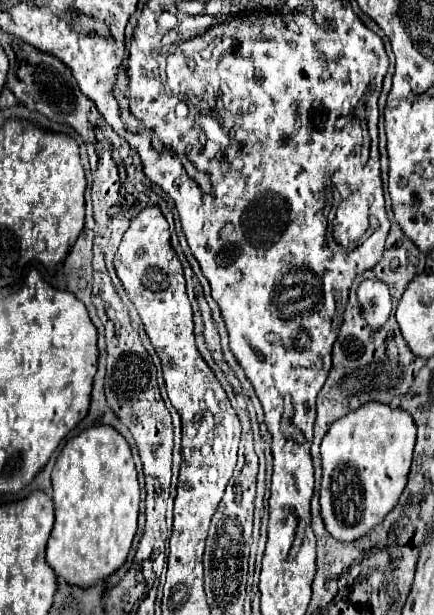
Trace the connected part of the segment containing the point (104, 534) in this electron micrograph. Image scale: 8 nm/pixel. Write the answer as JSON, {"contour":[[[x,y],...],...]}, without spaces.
{"contour":[[[92,425],[72,437],[52,471],[56,523],[48,539],[46,561],[70,585],[90,587],[110,577],[128,557],[136,535],[140,487],[128,441],[110,425]]]}

